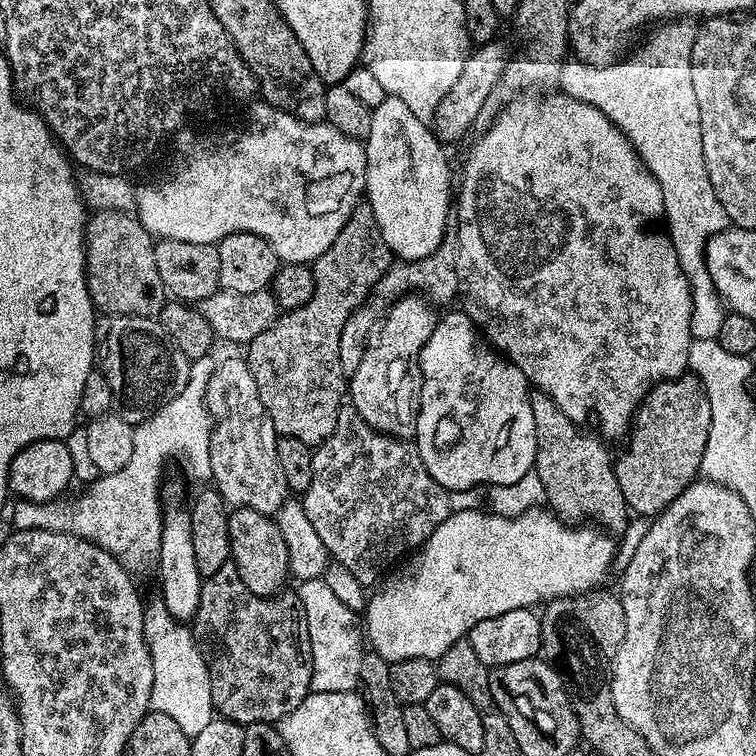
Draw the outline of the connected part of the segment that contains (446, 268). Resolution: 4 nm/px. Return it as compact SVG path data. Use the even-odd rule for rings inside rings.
M452 230L445 232L444 240L434 250L432 256L424 257L421 260L393 262L386 270L386 274L382 274L379 282L372 287L371 295L369 295L367 301L357 306L354 314L350 314L350 318L346 318L346 326L342 326L342 334L338 338L340 369L345 374L351 374L358 368L358 362L364 357L364 349L369 347L390 301L397 294L426 294L428 303L433 306L448 304L451 300L455 301L458 296L457 262L456 233Z

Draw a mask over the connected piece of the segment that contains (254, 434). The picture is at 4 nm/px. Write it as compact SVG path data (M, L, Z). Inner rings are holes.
M243 355L228 356L225 360L217 359L215 361L212 373L210 374L210 382L206 386L206 398L204 405L208 407L208 413L212 416L212 437L210 438L210 477L211 483L216 491L222 494L222 498L232 508L249 508L250 510L258 510L263 516L272 516L282 505L284 505L286 497L289 495L286 482L282 478L282 474L278 470L278 452L276 450L276 442L278 434L274 430L274 422L270 422L270 418L266 414L266 406L262 406L262 398L258 394L258 386L254 374L250 374L250 366L247 359Z

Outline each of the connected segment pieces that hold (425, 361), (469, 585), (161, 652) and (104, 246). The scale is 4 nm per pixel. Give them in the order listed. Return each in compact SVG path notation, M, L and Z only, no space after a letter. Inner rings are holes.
M463 310L448 312L445 316L441 315L436 321L430 338L420 347L418 357L418 411L416 413L414 445L426 470L430 472L430 476L449 493L456 494L456 492L466 491L467 488L476 488L479 484L495 486L518 482L518 478L522 478L522 474L533 471L536 463L536 435L534 434L534 410L530 410L531 397L530 385L528 379L522 374L522 370L518 370L516 364L490 347L487 339L476 327L476 323Z
M543 507L532 508L529 512L523 512L521 516L497 516L496 513L491 510L485 510L485 512L453 511L451 515L430 534L427 543L421 544L395 571L385 575L382 583L375 589L377 592L374 593L373 596L371 593L371 595L367 597L366 611L362 616L363 623L366 625L367 643L370 645L371 651L377 652L383 660L389 662L402 660L404 658L426 658L427 660L435 662L439 660L442 654L446 654L446 650L450 650L450 646L454 646L454 642L458 642L467 637L468 631L473 626L474 616L471 616L464 608L470 607L471 604L484 604L484 610L482 610L483 618L494 618L498 614L506 614L506 610L540 606L547 601L556 599L558 596L578 596L582 592L590 592L597 586L603 585L600 583L607 578L608 567L612 564L612 555L616 552L616 548L612 545L611 539L613 540L613 537L609 535L607 531L601 530L596 526L569 526L565 521L561 520L559 516L553 514L551 511L545 510ZM456 568L460 568L460 596L456 596Z
M159 598L153 600L153 604L149 603L144 609L144 640L148 644L154 666L150 708L151 711L174 718L174 722L182 726L186 735L193 738L214 718L208 667L192 636L191 627L175 620L170 610L166 610L163 600Z
M96 210L87 217L84 230L84 263L88 295L97 313L105 316L159 317L166 293L158 266L154 263L156 245L135 215Z

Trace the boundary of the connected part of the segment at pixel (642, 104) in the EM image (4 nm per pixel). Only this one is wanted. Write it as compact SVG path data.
M684 18L679 22L661 23L656 30L633 56L625 55L614 64L599 68L593 64L583 64L575 58L565 59L560 66L558 88L561 93L602 110L602 114L606 114L606 118L618 125L632 141L637 154L650 174L654 174L662 190L666 230L681 266L688 273L689 281L707 285L709 278L704 266L704 247L730 223L710 184L706 158L702 152L702 114L698 112L698 97L694 95L694 81L690 74L697 25L691 19Z

